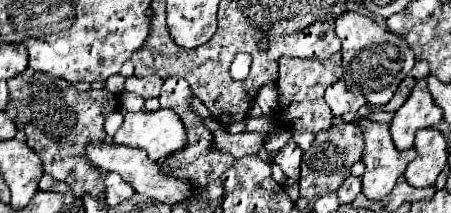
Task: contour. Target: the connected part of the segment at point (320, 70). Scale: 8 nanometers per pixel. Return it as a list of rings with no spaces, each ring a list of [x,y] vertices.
[[[336,52],[326,60],[298,60],[298,58],[280,58],[280,76],[276,80],[278,88],[278,124],[286,126],[292,132],[292,140],[300,148],[310,148],[314,136],[332,124],[330,106],[324,102],[324,88],[342,78],[342,54]]]

